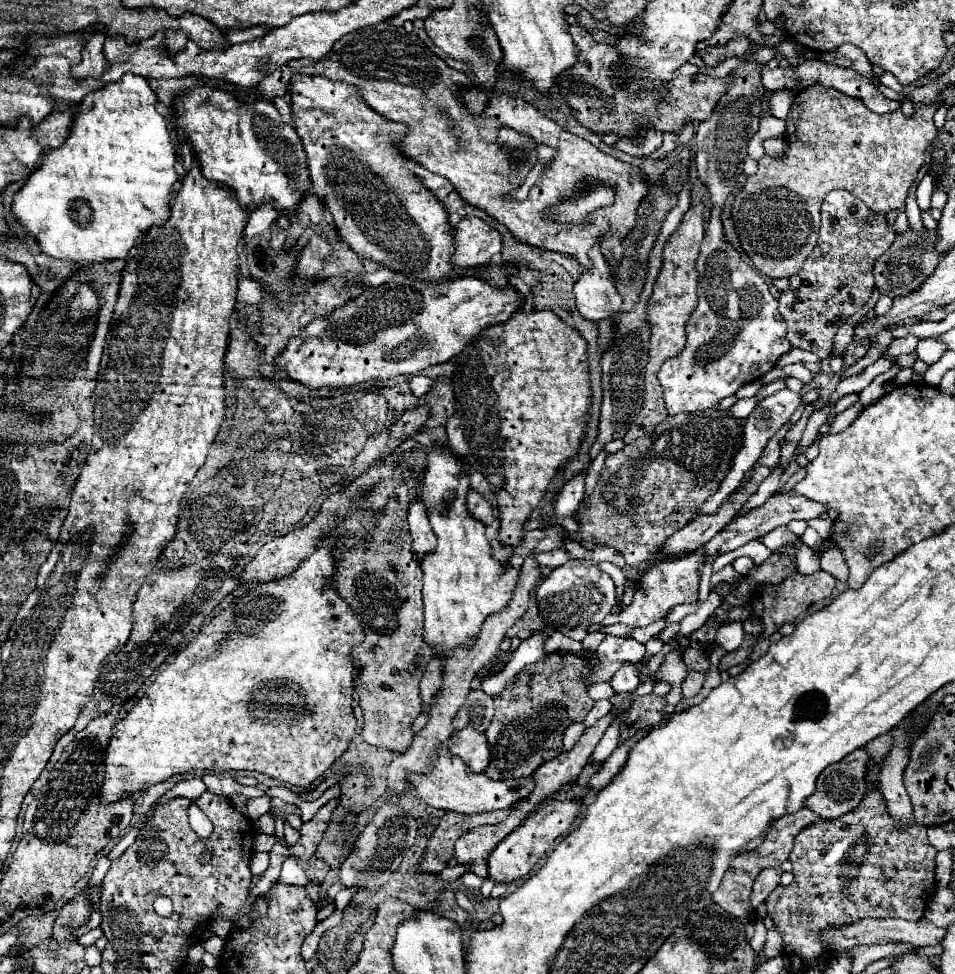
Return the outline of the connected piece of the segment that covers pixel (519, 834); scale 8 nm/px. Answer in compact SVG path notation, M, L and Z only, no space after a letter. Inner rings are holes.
M579 799L551 801L543 809L529 815L529 819L525 819L525 823L521 827L517 827L517 831L513 831L513 835L507 835L497 845L497 851L493 851L493 855L489 855L489 879L493 883L509 883L509 881L515 881L519 877L525 877L537 865L537 861L551 849L551 845L559 837L567 835L569 825L577 817L579 807L581 807Z

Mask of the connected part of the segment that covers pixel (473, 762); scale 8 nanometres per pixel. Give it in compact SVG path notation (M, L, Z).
M461 729L455 731L449 741L447 747L453 755L461 757L465 761L465 765L471 767L473 773L481 773L487 769L489 765L489 747L487 747L487 739L483 733L477 733L475 729Z

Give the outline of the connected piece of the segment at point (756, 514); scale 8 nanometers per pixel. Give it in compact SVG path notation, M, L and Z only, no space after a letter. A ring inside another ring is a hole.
M797 491L775 493L775 495L771 495L771 497L767 499L765 505L761 505L761 507L757 507L757 509L751 509L745 517L739 517L739 519L731 521L721 533L717 533L717 535L705 545L705 547L707 547L707 555L713 555L713 553L717 553L717 551L723 551L723 553L733 551L733 549L737 549L737 547L741 547L741 545L745 545L745 543L749 543L749 541L753 541L753 539L757 539L757 537L761 537L761 535L773 531L773 529L779 527L779 525L787 525L787 523L793 521L793 519L813 519L813 517L819 517L821 513L825 513L825 509L827 509L827 505L817 503L817 501L813 501L813 499L807 499L807 497L803 497L803 495L797 495Z

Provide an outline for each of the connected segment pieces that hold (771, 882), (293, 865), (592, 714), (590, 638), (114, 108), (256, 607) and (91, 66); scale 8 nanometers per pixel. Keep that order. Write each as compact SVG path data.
M765 868L757 876L750 896L751 905L756 909L765 902L770 893L780 884L782 870L780 868Z
M287 857L287 859L283 861L283 869L281 869L281 879L279 879L279 883L305 887L305 885L309 883L309 879L307 879L305 869L303 869L297 861L295 861L293 857Z
M607 699L597 701L597 703L595 703L595 707L587 713L587 717L585 717L585 721L583 721L585 729L593 727L593 723L597 723L601 717L605 717L605 715L609 713L609 709L611 709L611 705L609 705L609 701L607 701Z
M595 631L595 633L589 633L585 639L583 639L583 649L585 651L595 651L597 647L599 647L599 643L603 641L603 637L605 637L605 633L603 631Z
M127 73L121 81L117 83L107 83L105 87L101 87L99 91L93 91L89 93L77 107L77 115L75 115L75 121L73 121L73 129L67 137L67 141L59 147L59 149L53 149L49 151L45 157L43 157L43 163L41 167L29 175L27 183L23 185L21 191L15 193L13 197L13 213L15 217L23 223L23 227L33 233L39 241L39 247L43 253L55 257L55 259L67 259L67 261L73 261L73 263L105 263L105 261L111 261L111 259L127 259L129 251L135 247L135 241L139 239L141 233L145 233L147 229L151 227L157 227L161 225L163 221L169 219L169 207L171 207L171 197L173 197L173 189L175 189L175 183L179 179L177 171L175 171L175 161L177 161L177 153L175 153L175 147L171 143L171 135L169 135L169 129L167 129L167 119L163 115L157 113L155 109L155 103L157 103L157 97L155 93L151 91L147 79L143 77L135 77L131 73Z
M331 531L329 535L325 535L319 541L319 547L313 555L305 557L297 571L293 571L293 575L287 575L285 579L275 579L273 583L263 583L257 585L253 591L237 591L233 593L229 599L231 603L225 603L211 619L209 623L205 621L205 625L201 627L201 631L189 639L177 653L175 657L171 657L171 661L167 661L147 683L147 687L143 689L143 697L137 699L137 703L133 705L133 709L129 709L125 713L125 717L117 723L117 727L113 729L113 735L109 737L109 747L105 751L105 779L103 785L99 789L99 799L109 805L109 803L117 803L127 795L135 795L139 791L145 791L147 787L167 781L173 775L185 775L193 771L215 771L215 773L223 773L223 771L257 771L263 775L269 775L281 783L287 785L295 785L295 787L309 787L311 783L315 783L317 779L321 779L329 767L347 751L349 743L355 737L355 715L353 715L353 659L351 659L351 649L363 643L363 631L357 615L353 613L353 609L349 607L349 603L345 603L339 595L335 595L335 590L331 585L331 579L335 575L335 563L331 563L331 553L335 549L335 543L339 539L337 531Z
M85 33L85 49L83 49L83 59L79 65L75 65L73 77L83 79L83 77L99 77L107 69L107 61L103 59L103 33Z

